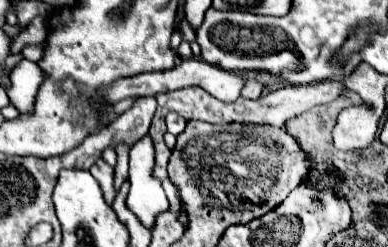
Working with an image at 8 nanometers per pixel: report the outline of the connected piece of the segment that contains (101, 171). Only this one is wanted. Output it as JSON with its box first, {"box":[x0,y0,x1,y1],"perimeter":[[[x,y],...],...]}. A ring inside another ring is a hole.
{"box":[90,158,116,204],"perimeter":[[[102,158],[98,159],[90,168],[91,174],[98,180],[101,188],[104,188],[104,198],[108,204],[112,204],[116,192],[114,192],[114,169],[108,165]]]}

